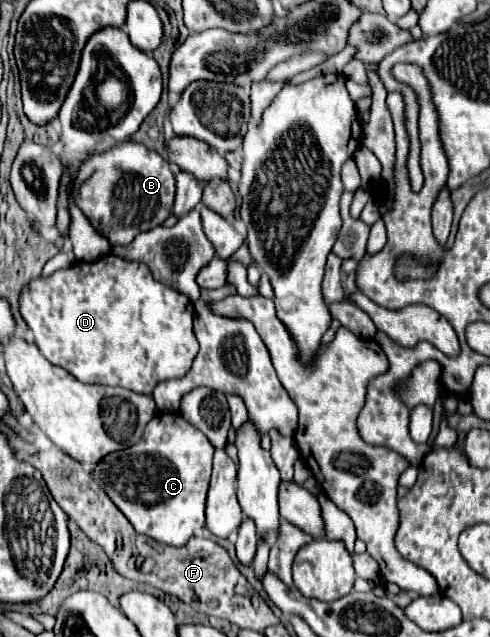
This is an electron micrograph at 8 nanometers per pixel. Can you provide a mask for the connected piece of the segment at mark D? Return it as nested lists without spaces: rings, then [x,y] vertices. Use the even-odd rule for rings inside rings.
[[[111,253],[91,263],[75,263],[51,277],[39,277],[23,289],[21,297],[21,315],[35,333],[35,343],[45,359],[67,369],[83,383],[123,387],[147,395],[153,393],[159,381],[183,377],[191,369],[199,349],[193,335],[193,311],[189,297],[159,283],[147,265]]]

